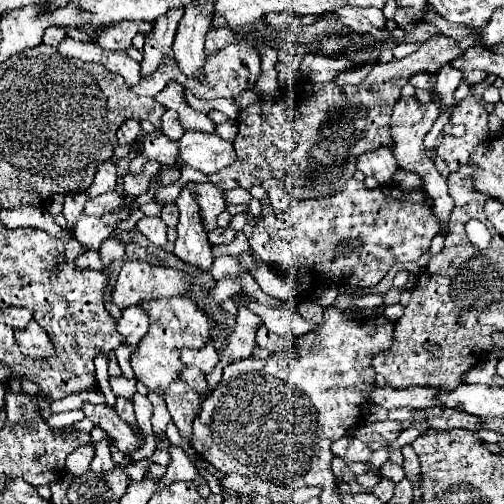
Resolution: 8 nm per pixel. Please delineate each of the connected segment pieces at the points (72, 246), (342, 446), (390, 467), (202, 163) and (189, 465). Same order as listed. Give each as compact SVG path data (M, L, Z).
M68 241L68 243L64 245L64 257L66 257L66 259L76 259L76 257L82 255L84 251L86 251L84 245L78 243L78 241Z
M344 435L338 441L334 441L332 453L338 457L344 457L346 461L364 461L366 463L374 451L360 439L356 439L352 435Z
M386 461L384 463L384 477L388 477L388 479L392 479L392 481L398 483L398 481L404 479L404 469L400 465L392 463L392 461Z
M186 131L182 135L182 139L178 141L178 157L174 161L174 165L168 165L172 169L182 169L184 165L190 165L192 169L198 169L202 173L218 173L220 169L224 169L226 165L230 165L234 161L234 147L232 143L220 139L216 133L200 133L200 131Z
M174 445L170 447L170 463L166 465L166 473L158 479L158 489L164 489L176 481L196 481L196 477L198 471L190 457L184 453L182 447Z

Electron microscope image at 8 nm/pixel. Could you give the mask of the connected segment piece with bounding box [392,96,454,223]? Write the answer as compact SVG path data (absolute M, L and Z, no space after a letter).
M415 96L400 97L396 105L394 105L394 111L392 111L392 139L394 139L392 153L394 153L394 157L396 157L396 161L398 161L398 165L402 169L418 173L420 177L424 177L426 193L436 203L434 205L436 217L440 217L444 223L448 223L448 217L450 217L450 211L452 211L454 203L450 201L450 195L448 195L448 189L446 189L446 181L436 171L434 163L424 155L424 135L432 129L432 125L438 119L438 115L440 115L440 111L438 111L436 103L420 103Z

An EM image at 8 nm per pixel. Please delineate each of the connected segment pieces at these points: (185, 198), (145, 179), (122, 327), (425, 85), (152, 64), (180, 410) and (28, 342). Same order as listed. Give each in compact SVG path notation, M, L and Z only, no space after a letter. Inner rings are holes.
M182 189L180 197L176 199L176 205L180 209L180 221L176 225L178 229L178 239L174 253L182 259L188 261L200 269L210 269L214 257L210 253L210 243L204 233L202 225L202 215L200 215L200 205L194 199L194 193L190 189Z
M148 161L144 171L138 173L138 175L126 175L122 179L122 185L124 185L124 191L130 195L130 197L136 197L136 195L142 195L148 191L150 187L150 179L154 177L154 173L160 169L160 163L158 161Z
M138 305L126 307L122 311L122 319L118 321L118 333L122 335L122 339L128 345L138 345L138 341L144 337L148 329L148 317L146 313L142 313L142 309L138 309Z
M425 73L416 74L408 80L408 83L415 88L432 90L436 84L436 77L434 75L428 76Z
M172 9L166 17L158 17L158 21L154 21L152 33L144 39L144 61L140 63L142 77L152 75L166 59L172 57L172 41L182 15L182 9Z
M182 379L174 381L174 385L170 385L164 393L168 411L172 415L172 423L178 427L180 435L190 441L192 437L192 421L194 417L200 413L200 401L202 397L190 389Z
M30 321L24 329L16 331L16 343L20 345L22 353L32 359L48 359L56 353L48 333L36 321Z

